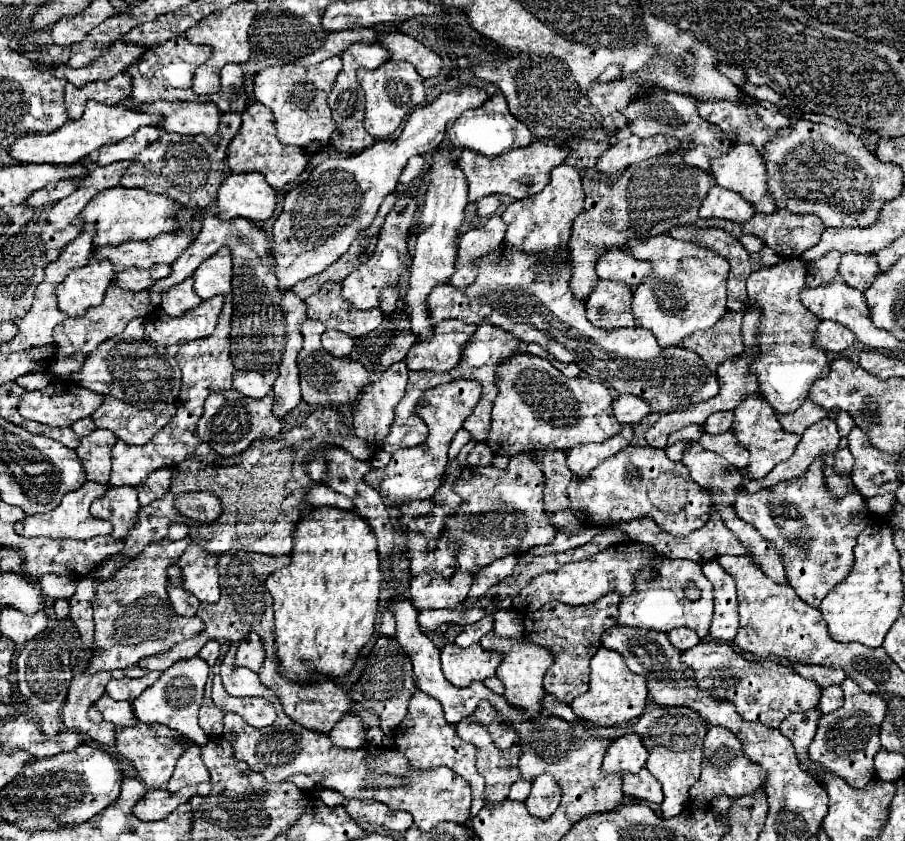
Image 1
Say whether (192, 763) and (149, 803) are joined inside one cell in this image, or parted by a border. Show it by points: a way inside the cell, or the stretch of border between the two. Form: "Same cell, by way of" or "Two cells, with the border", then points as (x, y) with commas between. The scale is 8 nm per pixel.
Two cells, with the border (163, 789), (167, 790), (170, 794), (175, 794), (178, 793), (183, 787), (197, 786), (198, 784), (204, 782), (210, 782)

